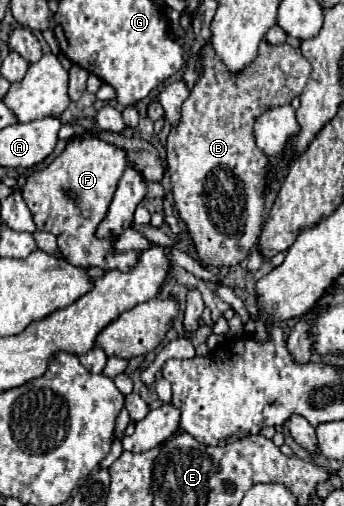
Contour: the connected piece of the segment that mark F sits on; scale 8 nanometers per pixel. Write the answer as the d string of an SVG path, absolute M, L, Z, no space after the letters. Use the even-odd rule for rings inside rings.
M89 130L85 134L73 136L67 142L67 148L47 168L27 174L25 184L21 188L21 194L27 200L27 206L33 214L33 220L35 220L39 230L47 230L47 232L57 236L59 250L71 264L75 264L75 266L99 266L99 268L105 268L105 270L121 270L121 272L129 272L129 268L133 268L133 264L137 264L137 250L115 252L113 250L115 238L97 238L95 236L97 226L107 214L111 198L117 190L117 182L119 182L127 164L129 164L127 152L123 148L117 148L117 146L101 140L95 132ZM85 210L89 212L89 216L83 216Z

